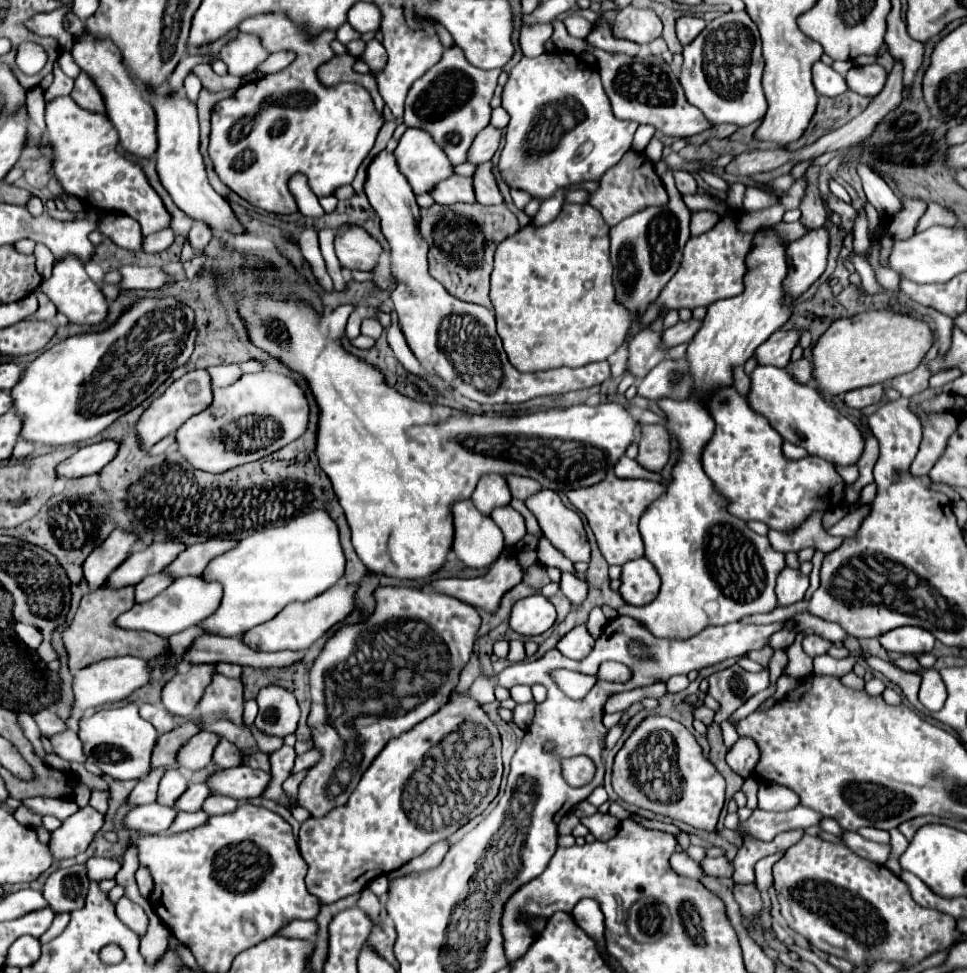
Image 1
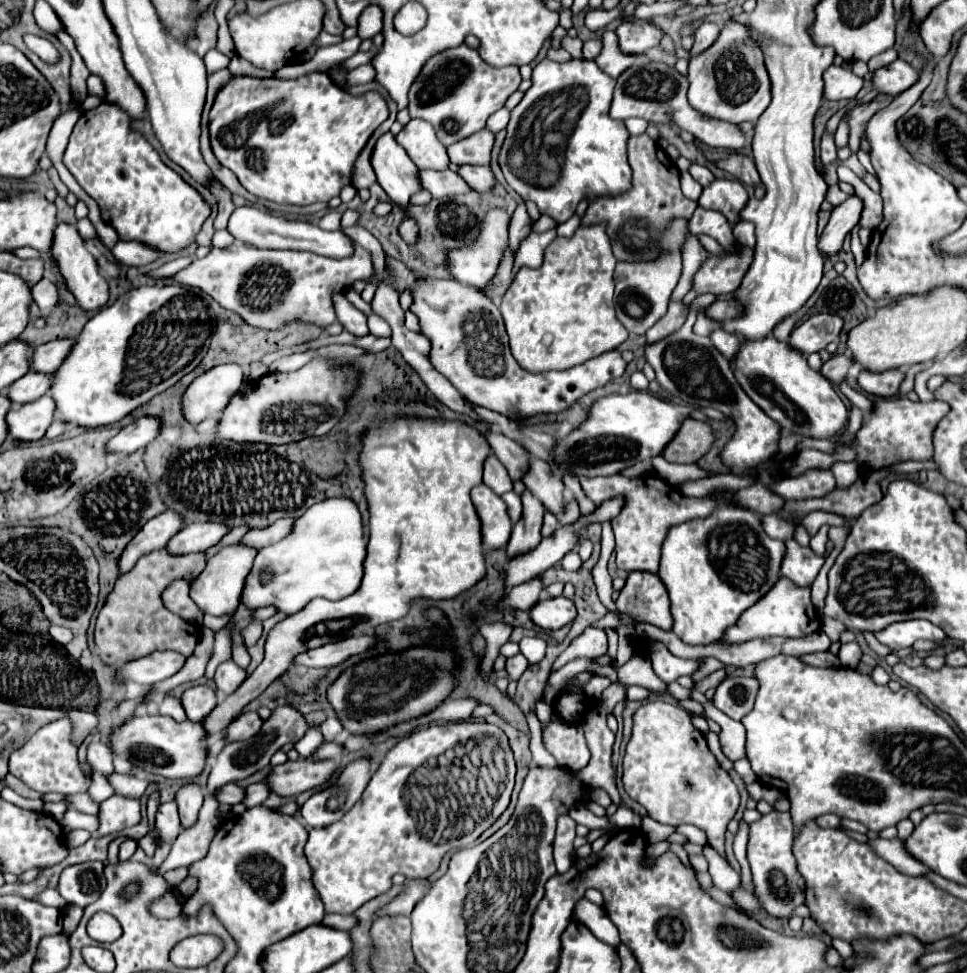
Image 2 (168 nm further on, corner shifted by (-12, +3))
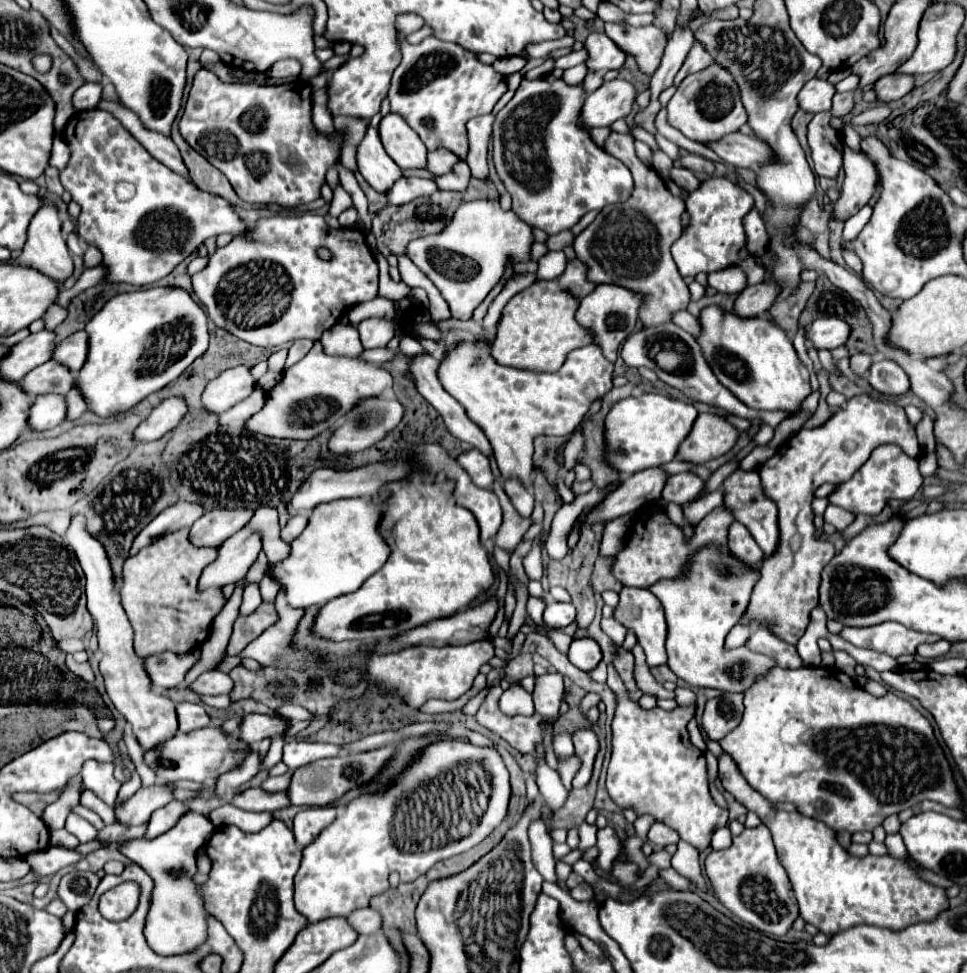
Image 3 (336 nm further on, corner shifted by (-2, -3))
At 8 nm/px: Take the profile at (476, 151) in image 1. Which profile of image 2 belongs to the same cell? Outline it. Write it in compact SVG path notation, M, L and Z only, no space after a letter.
M484 128L482 132L476 132L474 136L468 136L460 142L448 146L450 162L454 162L458 166L464 166L464 164L488 166L492 144L494 144L494 134L486 132L486 128Z

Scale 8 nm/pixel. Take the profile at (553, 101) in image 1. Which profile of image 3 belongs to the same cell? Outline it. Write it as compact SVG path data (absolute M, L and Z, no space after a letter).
M552 74L536 80L522 78L514 98L496 114L492 156L498 176L512 196L512 210L524 222L548 234L570 230L586 212L600 212L604 206L624 202L632 194L632 174L628 174L628 168L618 158L612 158L612 154L602 150L592 140L588 128L578 126L584 98L588 98L588 94L584 94L582 84L570 86Z

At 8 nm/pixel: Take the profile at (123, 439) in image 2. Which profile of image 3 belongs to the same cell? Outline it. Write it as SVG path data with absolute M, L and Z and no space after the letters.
M168 398L168 400L160 402L156 408L152 408L152 412L146 416L146 420L134 430L132 438L136 438L136 442L158 440L164 434L168 434L172 430L172 426L176 426L182 420L184 414L186 414L184 400Z

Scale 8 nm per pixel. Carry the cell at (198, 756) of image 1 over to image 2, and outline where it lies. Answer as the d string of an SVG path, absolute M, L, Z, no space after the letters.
M242 712L232 724L226 728L228 740L246 740L250 736L256 736L262 728L264 720L258 716L258 712Z

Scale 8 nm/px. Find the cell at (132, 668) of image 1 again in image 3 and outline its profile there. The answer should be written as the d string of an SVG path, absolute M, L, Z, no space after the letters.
M200 648L186 652L186 654L162 652L162 654L152 654L152 656L144 658L144 666L152 680L152 686L174 688L174 686L182 684L184 674L192 668L192 664L198 658L200 658Z

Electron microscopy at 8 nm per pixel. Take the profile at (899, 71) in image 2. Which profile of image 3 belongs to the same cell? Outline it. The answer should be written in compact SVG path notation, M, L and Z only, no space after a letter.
M900 72L886 74L884 78L878 78L874 84L874 92L876 92L878 100L882 100L882 102L900 100L912 88L914 88L914 78L908 74L900 74Z

